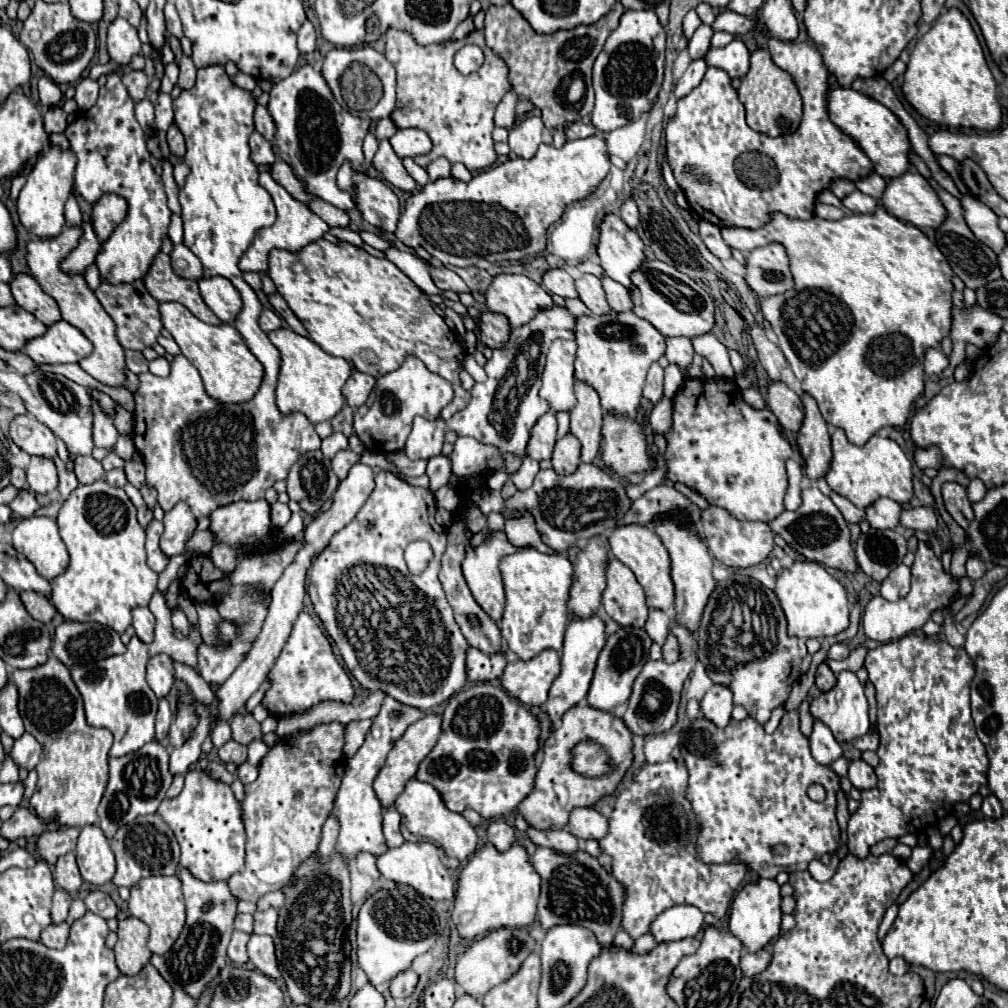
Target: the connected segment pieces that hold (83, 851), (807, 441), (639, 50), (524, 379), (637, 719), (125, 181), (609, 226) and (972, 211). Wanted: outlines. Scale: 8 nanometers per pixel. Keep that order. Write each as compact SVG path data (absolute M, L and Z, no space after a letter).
M98 825L82 827L76 845L76 857L84 881L92 885L104 885L114 877L114 853Z
M804 393L802 403L804 403L804 421L796 435L796 443L804 459L804 473L808 475L808 479L816 481L824 477L830 469L832 461L830 435L828 435L828 425L820 415L816 401Z
M624 11L620 25L610 33L602 53L594 63L594 93L596 103L592 111L592 125L600 131L612 131L638 121L648 113L662 87L664 79L664 51L666 33L654 11Z
M554 305L550 309L542 309L530 323L512 331L510 341L502 349L496 349L492 359L486 363L484 369L488 379L472 387L470 403L448 419L448 429L456 431L458 435L474 437L480 443L496 445L504 453L524 457L532 425L550 409L550 405L538 397L548 347L554 339L572 341L576 337L574 329L576 319L572 313L562 305Z
M676 619L672 623L672 635L676 635L676 639L680 641L680 651L682 651L680 661L676 661L672 665L668 665L664 661L648 661L634 681L634 689L628 699L628 711L624 715L624 723L634 735L662 733L662 731L668 731L676 723L682 683L686 681L686 677L690 675L690 671L696 663L696 635L690 629L682 627Z
M118 73L108 75L108 83L100 87L96 105L78 113L78 117L68 123L64 135L78 157L74 189L90 203L98 201L102 193L116 193L128 201L126 219L116 227L116 233L100 245L96 255L94 265L100 271L100 281L120 285L144 279L160 251L172 211L166 205L164 183L148 161L146 135L134 117L134 99L128 95Z
M606 213L600 223L598 257L610 279L630 287L630 273L644 261L644 243L618 215Z
M964 195L960 203L964 207L964 219L972 233L994 253L1000 253L1006 247L1006 235L998 227L998 215L972 195Z

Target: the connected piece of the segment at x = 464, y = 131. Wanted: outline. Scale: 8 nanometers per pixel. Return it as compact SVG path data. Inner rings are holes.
M390 29L386 33L386 59L394 65L398 75L396 85L396 109L392 111L392 121L396 127L418 127L432 139L432 151L414 157L420 167L426 167L438 157L446 157L450 163L464 163L470 171L486 169L496 161L492 131L494 131L494 111L502 101L504 93L510 91L508 71L504 61L496 57L484 43L482 31L472 31L462 41L450 41L448 45L420 47L408 33ZM474 43L484 51L484 65L470 75L462 75L454 67L454 55L460 47Z

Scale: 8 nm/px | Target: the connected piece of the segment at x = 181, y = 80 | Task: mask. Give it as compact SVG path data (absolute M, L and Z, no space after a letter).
M184 55L182 61L180 61L180 77L178 77L178 85L180 85L180 89L188 89L188 87L192 87L194 83L196 83L196 67L194 67L192 59Z

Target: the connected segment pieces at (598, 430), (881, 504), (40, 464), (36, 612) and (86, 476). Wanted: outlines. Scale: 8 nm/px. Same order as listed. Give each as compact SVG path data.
M576 383L574 385L574 393L576 393L576 407L570 411L570 433L582 443L582 455L580 459L584 463L592 463L594 457L598 455L600 451L600 441L602 441L602 407L600 407L600 401L598 401L598 395L596 391L592 391L592 387L584 385L584 383Z
M878 499L866 509L866 519L874 529L896 529L900 525L902 507L894 499Z
M32 457L26 469L26 481L34 493L54 491L58 487L58 473L54 461L46 457Z
M20 591L20 599L26 607L26 611L36 619L36 621L42 621L42 623L50 623L52 617L56 615L56 609L54 605L50 603L50 599L42 593L36 593L36 591Z
M76 455L74 457L74 473L80 483L94 483L96 479L104 479L106 471L102 463L92 455Z

